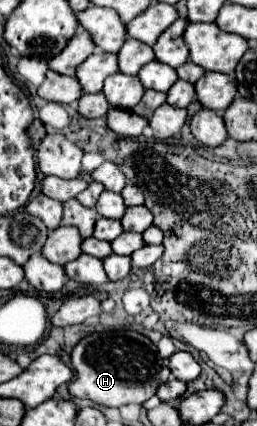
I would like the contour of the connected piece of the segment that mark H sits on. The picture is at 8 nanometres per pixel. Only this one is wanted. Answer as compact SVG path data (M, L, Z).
M126 328L88 334L74 346L70 360L76 372L76 378L68 384L70 394L74 398L88 398L100 406L112 408L144 404L170 376L170 370L160 358L156 346L144 334Z

